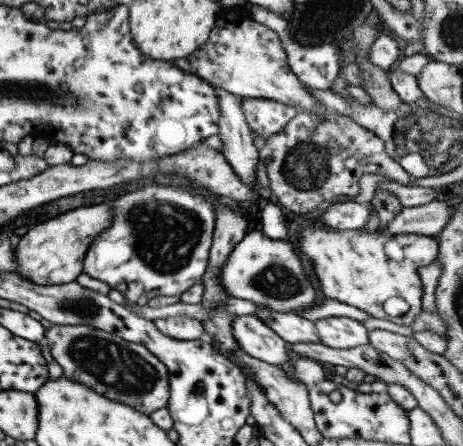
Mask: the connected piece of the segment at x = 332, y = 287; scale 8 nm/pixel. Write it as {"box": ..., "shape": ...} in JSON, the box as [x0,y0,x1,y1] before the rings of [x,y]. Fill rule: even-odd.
{"box":[298,226,438,326],"shape":[[[326,226],[304,227],[298,238],[298,253],[310,258],[326,298],[336,299],[366,311],[374,318],[384,318],[396,324],[411,326],[422,312],[422,282],[417,269],[438,258],[437,238],[417,234],[384,235],[362,229],[331,229]],[[400,296],[410,305],[405,315],[388,315],[382,306],[386,300]]]}

